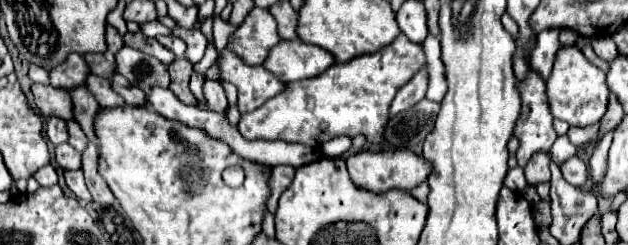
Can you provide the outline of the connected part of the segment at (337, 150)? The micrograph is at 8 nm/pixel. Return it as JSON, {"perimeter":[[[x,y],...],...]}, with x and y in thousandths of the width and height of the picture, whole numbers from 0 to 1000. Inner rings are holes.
{"perimeter":[[[537,555],[537,563],[524,571],[524,580],[518,580],[511,596],[511,620],[514,620],[514,637],[533,645],[533,637],[546,637],[556,604],[559,604],[559,563],[556,555]]]}

